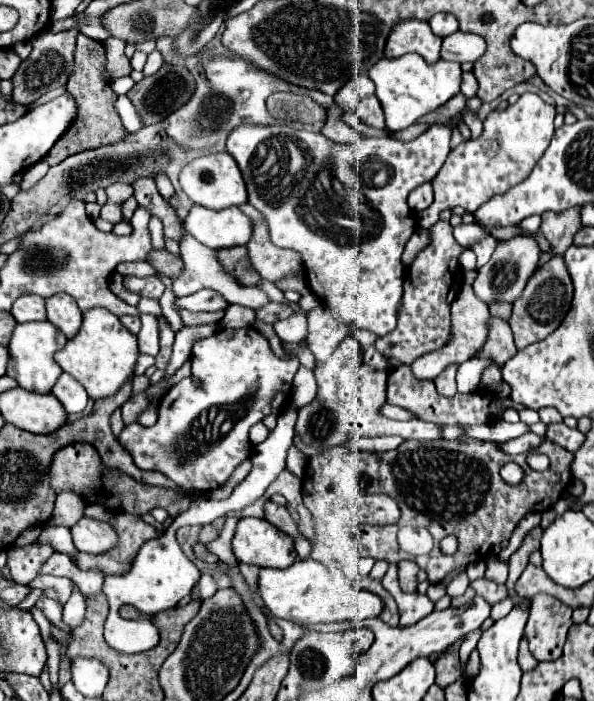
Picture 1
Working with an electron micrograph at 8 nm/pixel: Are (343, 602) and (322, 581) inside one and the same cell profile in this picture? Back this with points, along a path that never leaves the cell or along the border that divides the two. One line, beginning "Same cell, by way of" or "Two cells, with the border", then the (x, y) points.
Same cell, by way of (333, 593)

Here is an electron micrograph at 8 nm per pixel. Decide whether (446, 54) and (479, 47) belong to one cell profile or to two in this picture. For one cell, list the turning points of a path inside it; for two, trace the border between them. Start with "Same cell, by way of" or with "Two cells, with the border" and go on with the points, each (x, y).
Same cell, by way of (455, 57)

